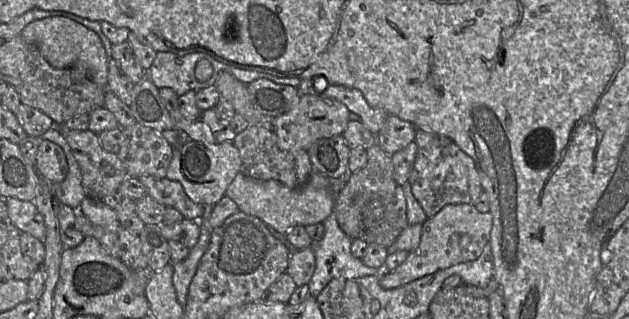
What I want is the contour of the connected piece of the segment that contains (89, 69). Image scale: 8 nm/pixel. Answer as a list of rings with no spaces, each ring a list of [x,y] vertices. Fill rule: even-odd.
[[[49,17],[29,23],[22,38],[34,45],[48,63],[57,69],[82,65],[89,77],[106,92],[108,85],[108,58],[104,46],[93,30],[66,17]]]

